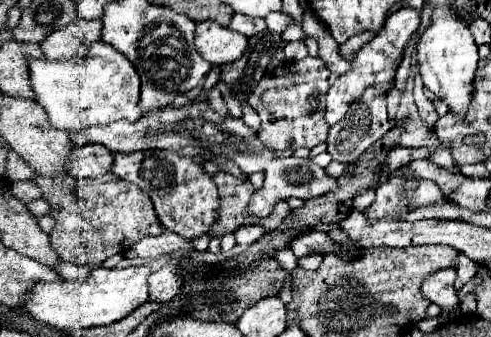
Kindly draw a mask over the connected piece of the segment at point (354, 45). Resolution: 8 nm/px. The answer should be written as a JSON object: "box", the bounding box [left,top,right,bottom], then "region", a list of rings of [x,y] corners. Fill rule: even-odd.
{"box":[339,31,377,61],"region":[[[367,31],[365,33],[355,35],[339,46],[340,54],[348,61],[354,58],[354,53],[365,43],[372,40],[377,32]]]}

